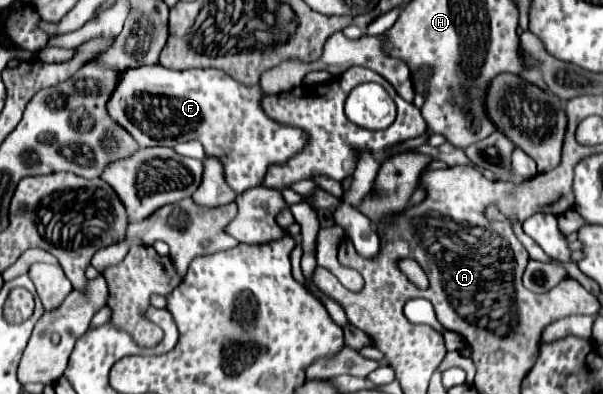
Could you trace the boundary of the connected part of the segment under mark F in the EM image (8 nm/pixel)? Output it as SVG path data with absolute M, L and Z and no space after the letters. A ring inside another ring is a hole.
M146 64L120 72L118 86L112 92L106 110L112 122L118 122L118 126L122 126L140 146L176 146L180 142L200 140L208 156L220 158L224 162L226 182L230 184L230 188L236 194L242 194L248 188L262 184L270 164L286 162L306 144L306 134L302 134L302 130L282 126L270 120L260 108L260 98L262 98L260 86L248 88L244 84L238 84L222 70L194 68L194 70L178 72L164 68L160 64L150 64L150 66Z

